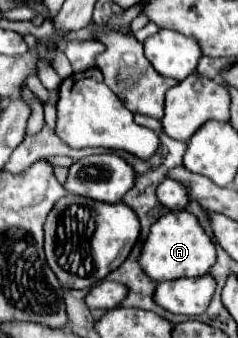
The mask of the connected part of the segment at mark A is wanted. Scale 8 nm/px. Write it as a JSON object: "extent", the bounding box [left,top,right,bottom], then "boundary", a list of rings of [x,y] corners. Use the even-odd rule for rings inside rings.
{"extent":[140,210,216,282],"boundary":[[[172,210],[158,218],[150,228],[150,234],[144,242],[140,254],[140,266],[156,282],[176,280],[184,276],[204,276],[210,266],[216,262],[216,248],[204,228],[198,224],[198,218],[186,210]]]}

